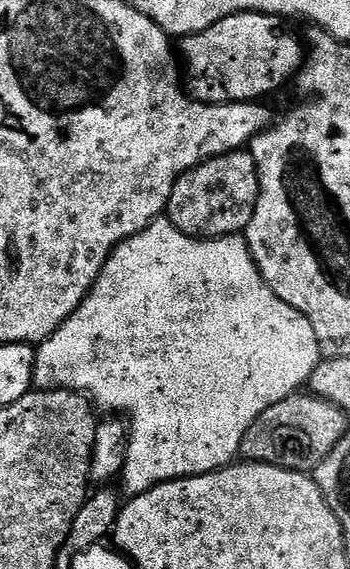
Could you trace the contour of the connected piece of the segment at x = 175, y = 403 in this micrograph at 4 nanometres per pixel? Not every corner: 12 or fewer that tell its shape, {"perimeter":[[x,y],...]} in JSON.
{"perimeter":[[244,235],[123,241],[36,345],[130,497],[238,459],[323,358]]}

